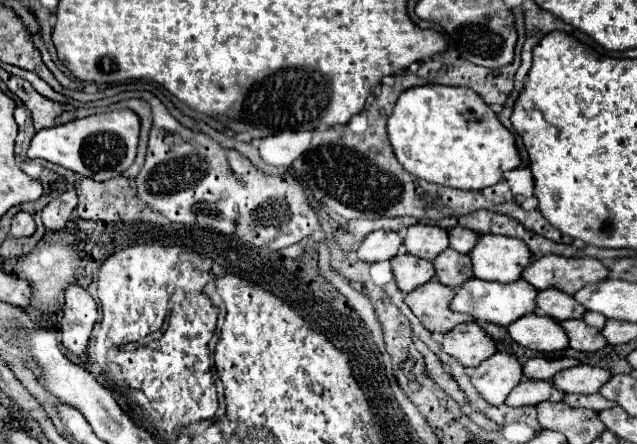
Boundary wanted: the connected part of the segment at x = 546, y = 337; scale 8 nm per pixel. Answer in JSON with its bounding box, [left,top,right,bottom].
[508,315,568,353]

